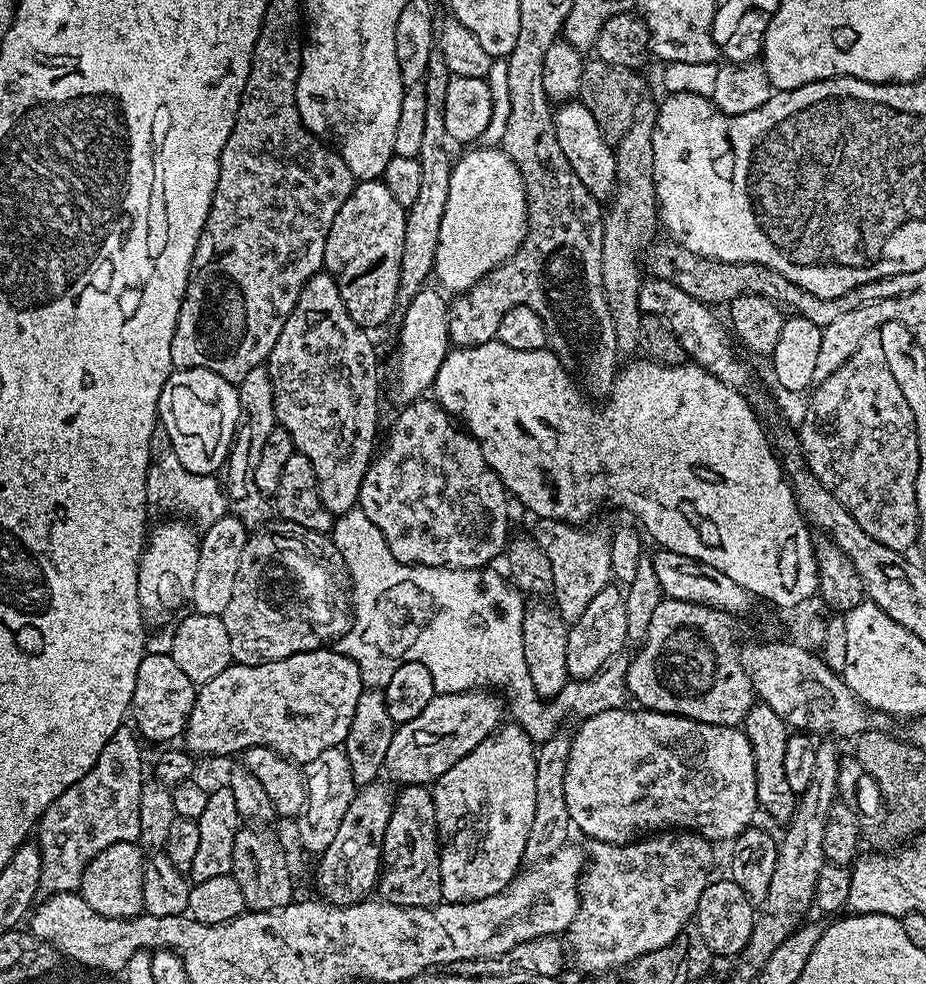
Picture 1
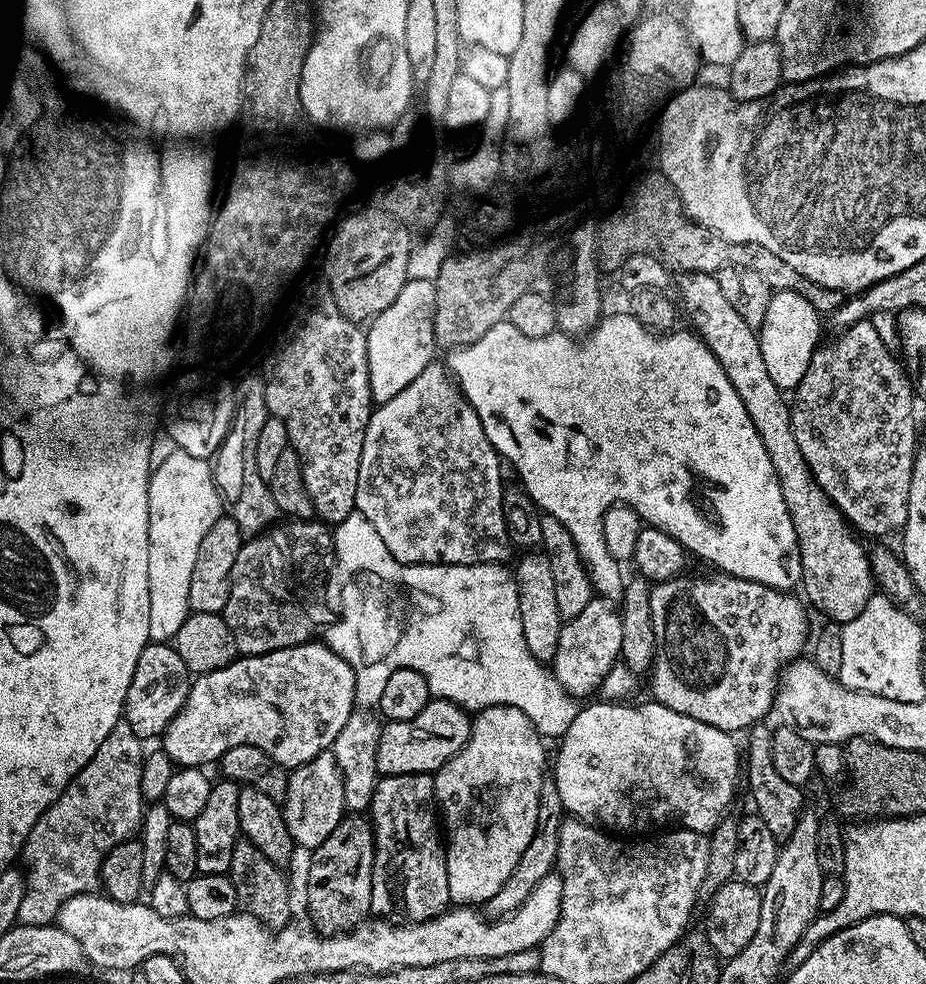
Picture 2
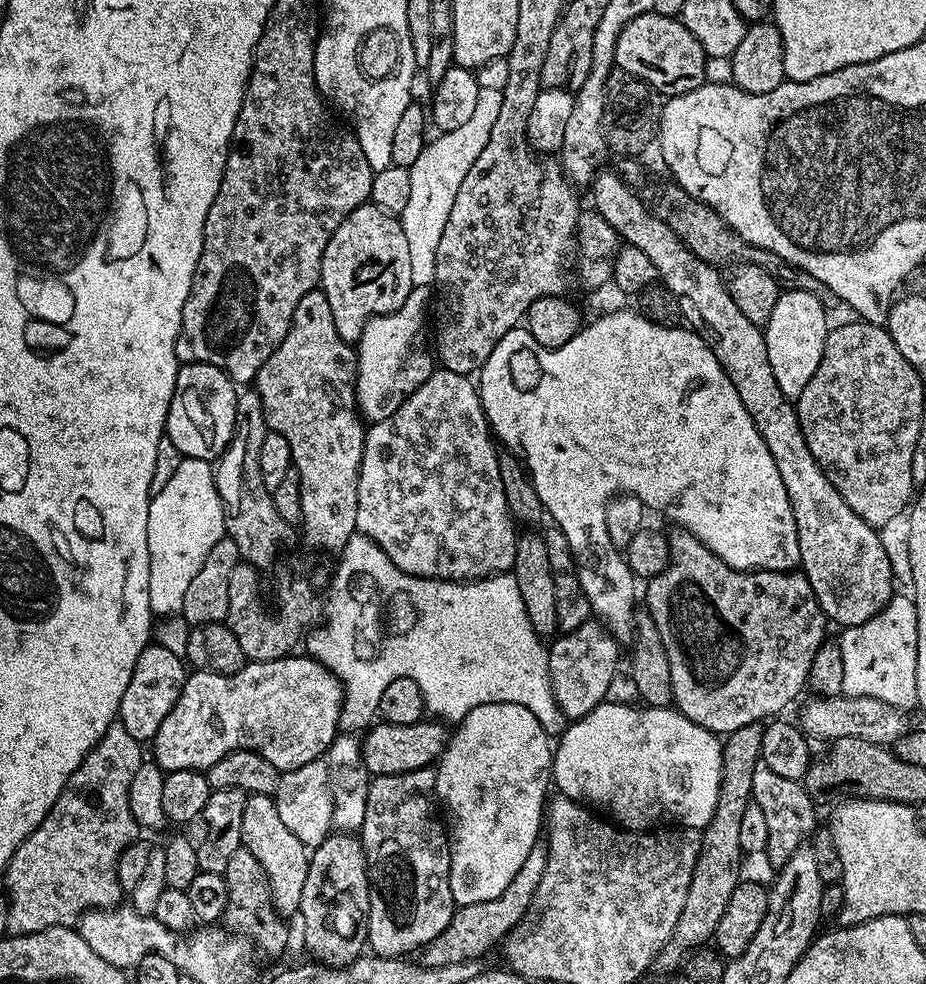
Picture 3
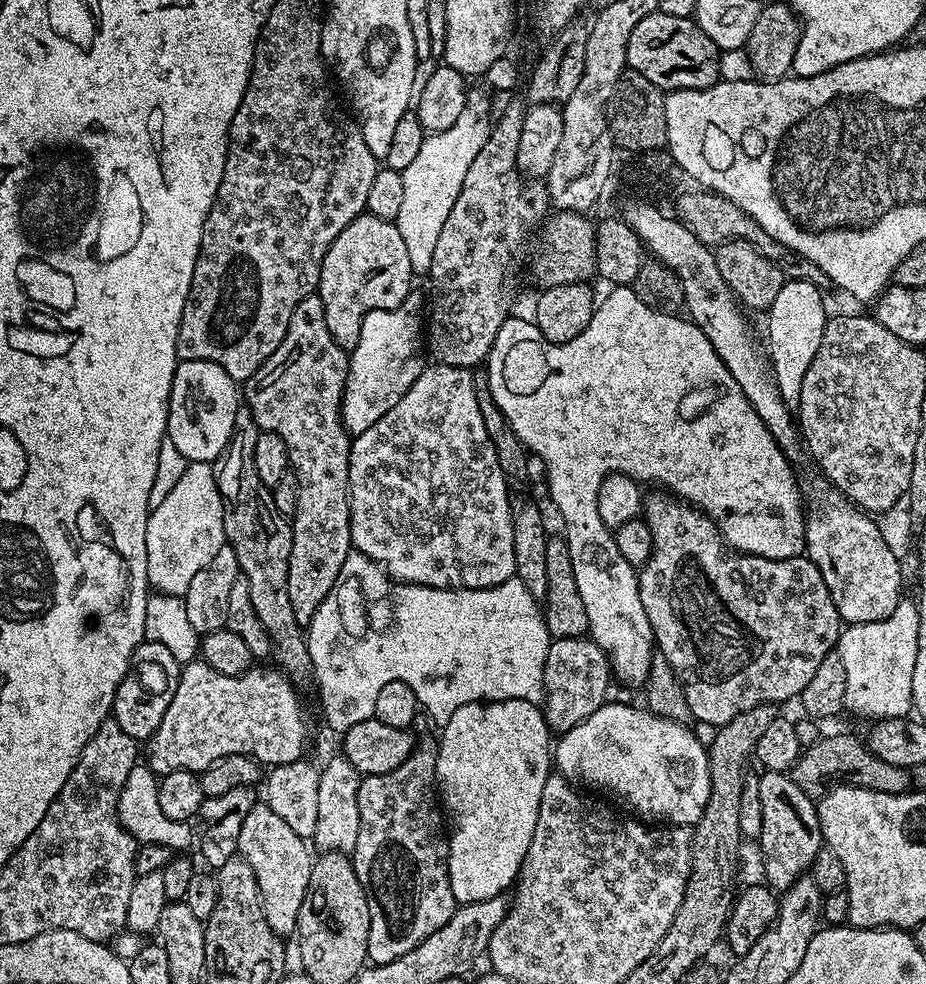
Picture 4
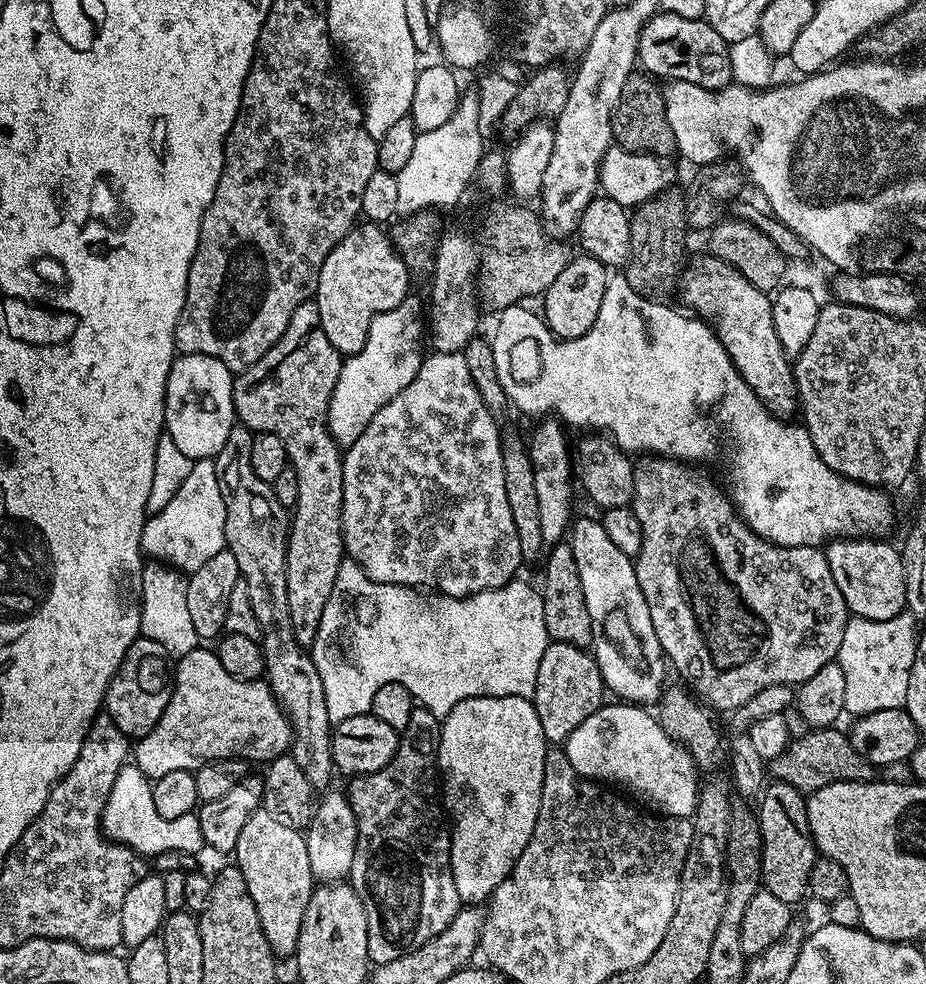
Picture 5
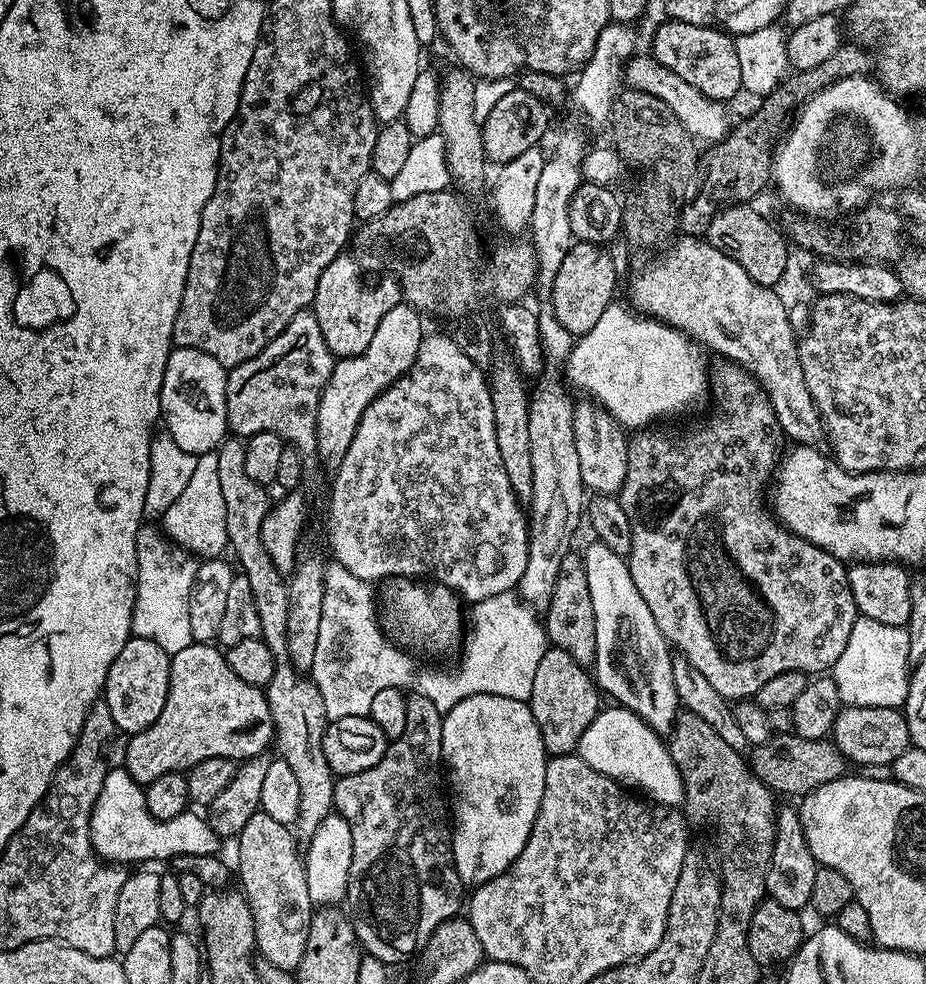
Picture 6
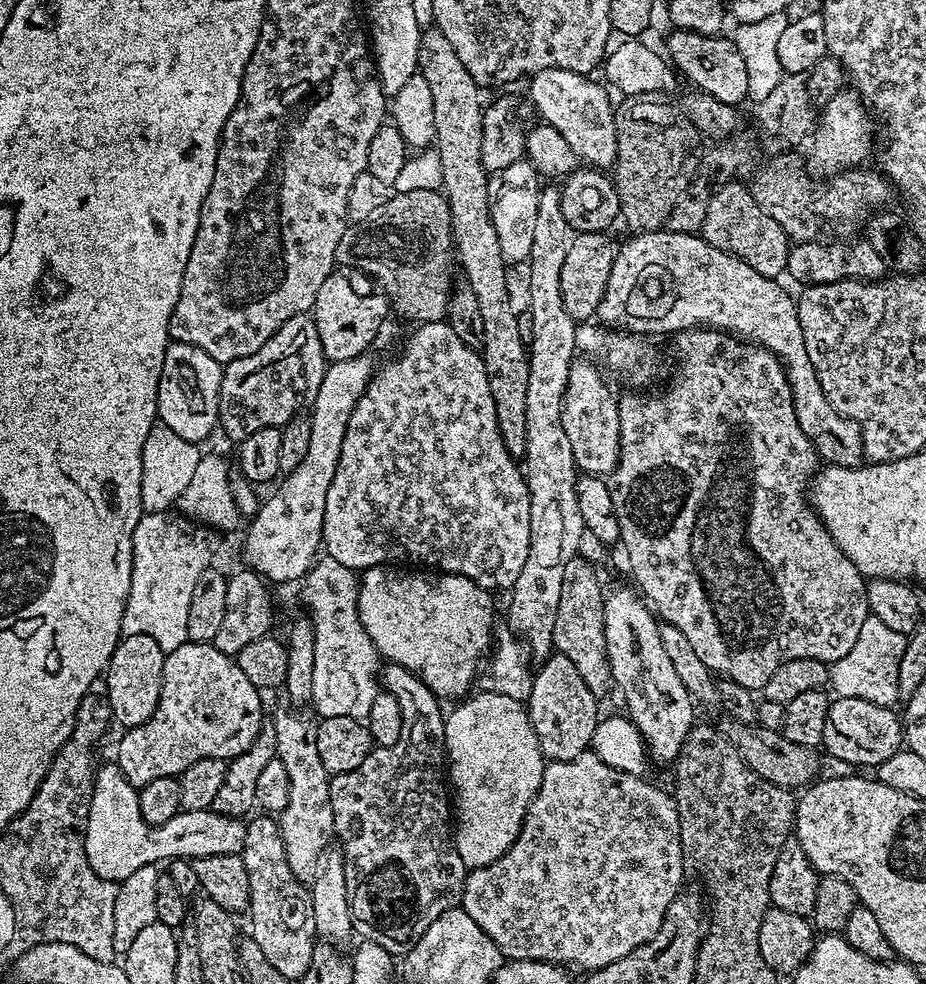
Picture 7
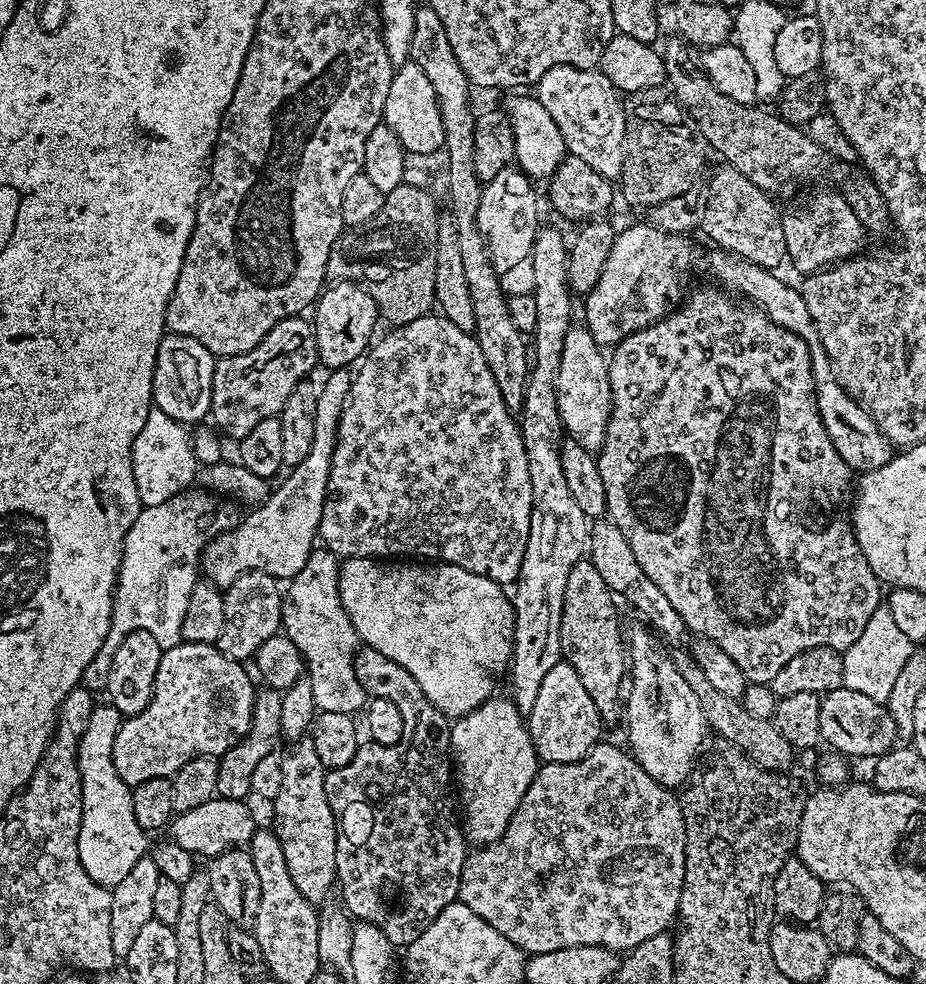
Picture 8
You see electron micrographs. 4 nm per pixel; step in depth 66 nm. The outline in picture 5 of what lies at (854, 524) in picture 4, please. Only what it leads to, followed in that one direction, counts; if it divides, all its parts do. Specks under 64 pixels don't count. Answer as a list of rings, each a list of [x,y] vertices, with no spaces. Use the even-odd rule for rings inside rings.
[[[841,538],[827,545],[826,555],[830,574],[846,600],[846,606],[853,617],[861,616],[867,620],[894,618],[905,611],[906,585],[903,577],[903,558],[901,553],[884,544],[880,538]]]

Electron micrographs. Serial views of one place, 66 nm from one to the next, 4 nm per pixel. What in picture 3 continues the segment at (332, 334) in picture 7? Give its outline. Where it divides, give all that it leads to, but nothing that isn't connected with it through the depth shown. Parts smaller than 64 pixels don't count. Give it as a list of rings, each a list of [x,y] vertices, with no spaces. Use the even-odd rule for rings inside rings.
[[[371,202],[355,208],[344,219],[342,226],[334,230],[330,242],[326,242],[318,288],[326,294],[326,302],[330,302],[330,315],[334,318],[334,326],[338,334],[350,345],[355,345],[359,341],[362,330],[373,316],[385,316],[388,312],[398,310],[398,306],[406,302],[413,289],[409,245],[399,219],[391,216],[389,212],[378,210],[378,206],[374,206]]]

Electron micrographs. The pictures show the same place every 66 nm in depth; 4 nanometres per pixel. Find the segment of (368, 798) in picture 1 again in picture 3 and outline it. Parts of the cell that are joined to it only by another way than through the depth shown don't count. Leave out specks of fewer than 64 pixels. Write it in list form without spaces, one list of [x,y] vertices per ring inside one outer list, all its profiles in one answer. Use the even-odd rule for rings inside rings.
[[[333,831],[326,839],[311,849],[306,870],[306,886],[302,886],[302,902],[298,913],[304,919],[304,944],[313,961],[329,968],[342,968],[360,959],[368,942],[368,911],[370,910],[370,890],[366,854],[360,845],[360,837],[347,832]]]

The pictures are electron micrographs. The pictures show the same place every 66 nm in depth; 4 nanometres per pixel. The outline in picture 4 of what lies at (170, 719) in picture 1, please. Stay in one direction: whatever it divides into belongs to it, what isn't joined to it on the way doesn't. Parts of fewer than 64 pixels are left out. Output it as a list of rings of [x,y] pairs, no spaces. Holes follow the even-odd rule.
[[[145,639],[143,644],[136,647],[126,674],[114,694],[110,713],[111,719],[115,720],[122,730],[126,730],[130,738],[147,742],[154,730],[158,730],[158,722],[162,722],[162,714],[166,714],[166,706],[170,706],[174,698],[174,690],[178,690],[181,667],[174,654],[170,654],[166,646],[162,646],[162,642]]]

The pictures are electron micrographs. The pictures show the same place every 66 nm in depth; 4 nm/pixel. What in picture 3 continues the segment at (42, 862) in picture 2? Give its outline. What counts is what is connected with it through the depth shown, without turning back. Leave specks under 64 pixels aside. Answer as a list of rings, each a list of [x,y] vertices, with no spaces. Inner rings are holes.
[[[112,723],[102,738],[86,754],[82,766],[70,774],[58,802],[48,811],[48,817],[14,850],[2,880],[8,889],[8,931],[17,936],[34,934],[47,928],[72,926],[89,910],[115,908],[121,903],[122,889],[116,867],[122,850],[141,839],[140,823],[130,810],[130,782],[142,763],[141,741],[130,738],[126,726]]]

